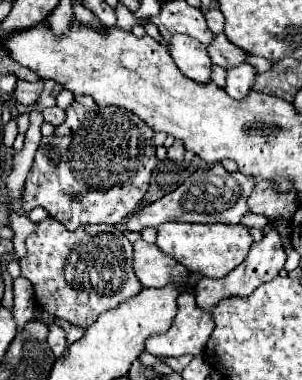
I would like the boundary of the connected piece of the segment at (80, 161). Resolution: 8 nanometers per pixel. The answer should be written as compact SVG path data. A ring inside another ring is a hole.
M75 97L65 111L63 125L55 129L55 135L45 137L35 153L25 181L23 211L29 213L33 207L43 207L69 231L89 223L121 223L139 209L149 189L151 171L157 165L153 135L153 129L141 123L131 111L97 107L89 97ZM49 147L57 151L59 163L53 163L47 155ZM117 153L125 157L123 171L111 167Z

